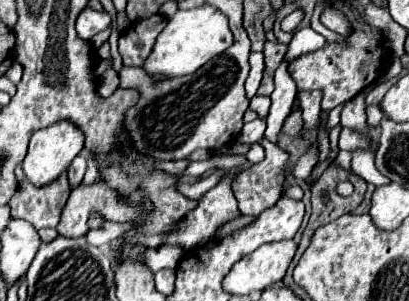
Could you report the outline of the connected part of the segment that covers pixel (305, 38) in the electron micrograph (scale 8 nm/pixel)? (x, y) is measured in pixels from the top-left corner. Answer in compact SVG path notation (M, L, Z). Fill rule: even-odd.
M309 26L299 28L293 34L293 40L289 44L289 50L287 50L285 58L291 62L293 58L301 56L301 52L311 52L315 48L321 48L321 44L325 44L325 38L321 34L317 34L313 28L309 28Z

